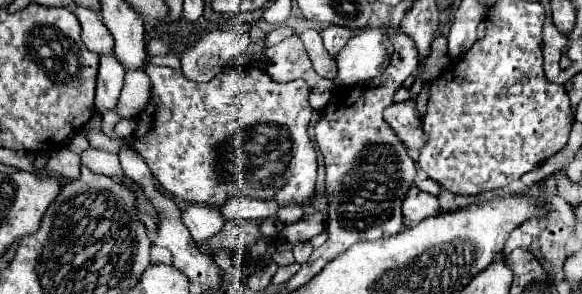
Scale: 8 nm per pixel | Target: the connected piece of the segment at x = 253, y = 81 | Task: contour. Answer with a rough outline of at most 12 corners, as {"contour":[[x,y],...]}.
{"contour":[[147,69],[130,143],[178,201],[300,203],[306,79]]}

